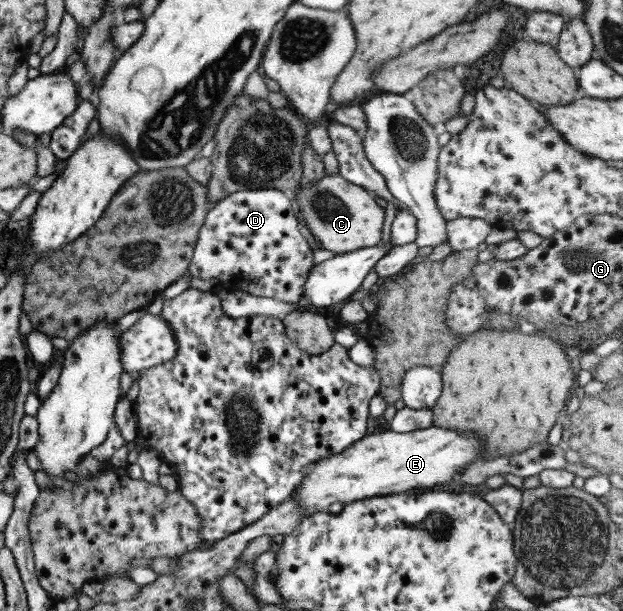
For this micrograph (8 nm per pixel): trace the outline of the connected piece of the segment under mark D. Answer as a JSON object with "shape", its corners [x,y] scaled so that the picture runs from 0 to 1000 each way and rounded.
{"shape":[[[441,309],[385,311],[355,324],[331,349],[299,445],[262,481],[263,489],[286,484],[303,470],[303,452],[313,452],[348,455],[360,470],[477,501],[499,439],[501,411],[482,375],[469,324]]]}

